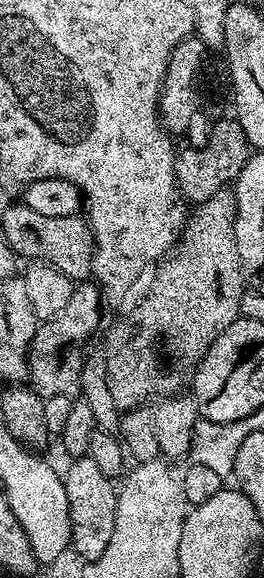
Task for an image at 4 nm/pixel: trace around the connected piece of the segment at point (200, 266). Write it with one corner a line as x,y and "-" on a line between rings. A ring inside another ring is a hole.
225,188
218,191
214,196
210,196
210,200
199,203
195,207
194,213
189,217
182,233
179,235
178,241
174,249
159,263
160,267
156,270
156,278
152,278
148,282
148,291
141,296
136,302
133,310
128,310
120,318
117,326
112,326
108,330
108,335
102,339
104,355
106,356
106,368
108,369
108,383
110,384
110,392
114,395
114,404
116,409
123,412
125,410
137,409
147,398
151,400
159,399
161,396
176,396
181,393
180,390
189,385
190,375
195,367
206,356
206,352
210,348
210,344
214,344
214,340
218,340
218,336
222,336
222,332
226,332
226,328
230,328
230,324
234,324
236,318
241,317
240,301
246,289
246,271
240,264
240,253
238,252
238,244
236,243
236,195
231,189

